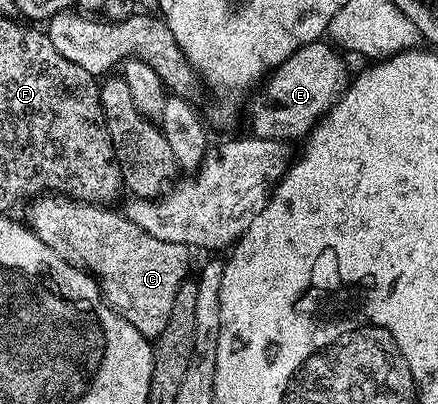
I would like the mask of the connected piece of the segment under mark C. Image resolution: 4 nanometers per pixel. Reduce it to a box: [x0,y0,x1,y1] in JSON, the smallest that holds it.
[31,196,190,340]

